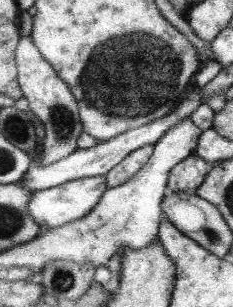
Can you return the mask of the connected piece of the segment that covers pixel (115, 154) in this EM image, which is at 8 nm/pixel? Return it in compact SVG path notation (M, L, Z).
M193 91L189 93L186 99L181 100L173 107L173 110L164 115L160 119L155 119L146 125L137 127L115 135L106 141L99 141L94 147L88 149L76 149L70 155L56 161L56 163L49 163L48 165L37 165L32 163L29 170L18 181L21 186L24 186L30 191L40 191L41 189L48 189L51 187L58 187L66 182L71 182L75 179L82 179L85 177L96 177L99 175L105 176L115 165L118 165L129 153L144 147L145 145L153 146L173 125L180 123L183 119L190 117L196 111L196 108L202 104L201 93Z

